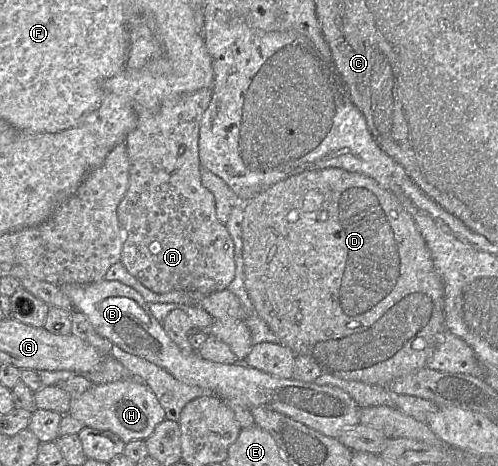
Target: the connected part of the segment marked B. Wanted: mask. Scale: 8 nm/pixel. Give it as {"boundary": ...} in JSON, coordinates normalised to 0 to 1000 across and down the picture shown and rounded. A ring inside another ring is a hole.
{"boundary":[[[205,599],[169,612],[124,609],[118,620],[139,639],[149,663],[177,682],[201,721],[251,755],[331,792],[355,815],[444,854],[458,871],[482,869],[498,880],[530,873],[667,940],[679,940],[687,925],[723,908],[725,876],[677,830],[556,811],[490,777],[440,781],[408,770],[396,755],[369,760],[333,717],[325,693],[303,674],[301,652],[275,624],[239,603]]]}

